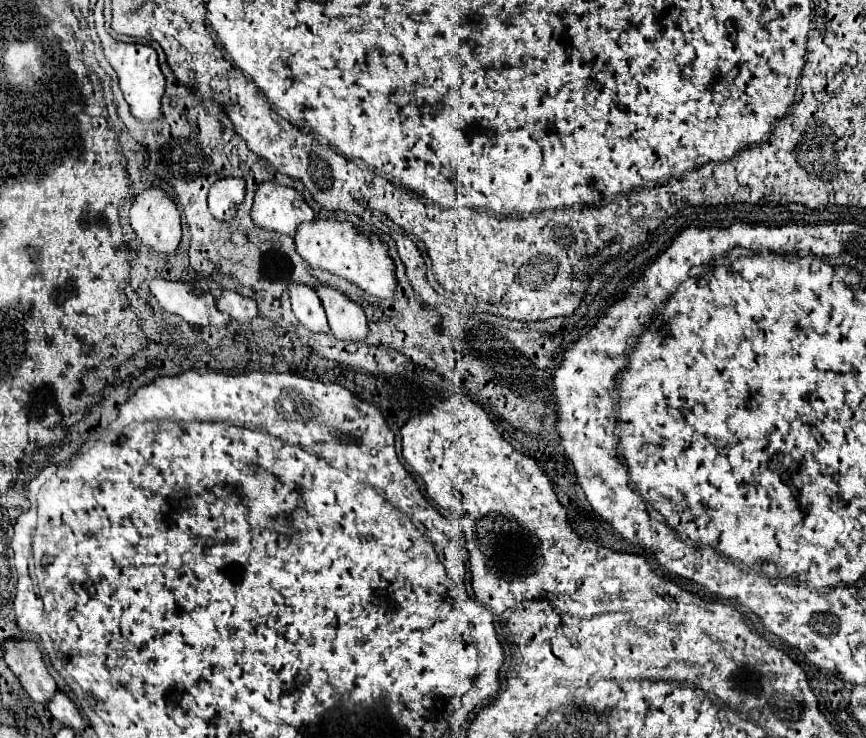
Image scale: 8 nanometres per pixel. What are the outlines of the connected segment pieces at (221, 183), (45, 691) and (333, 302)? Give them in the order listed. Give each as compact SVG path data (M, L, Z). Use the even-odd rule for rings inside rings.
M237 177L219 179L209 189L209 211L217 221L231 221L245 199L245 181Z
M9 639L5 643L5 661L21 681L27 695L39 705L49 705L51 697L57 691L57 685L43 663L39 647L29 641Z
M321 285L317 289L317 295L325 307L331 333L339 341L349 341L349 343L365 341L369 333L367 317L357 303L349 301L343 293L327 285Z

